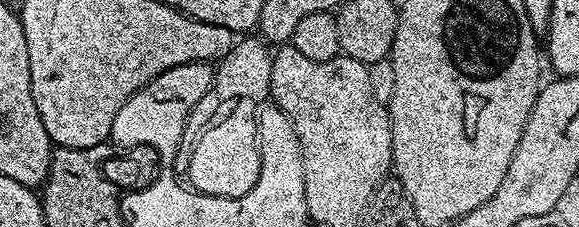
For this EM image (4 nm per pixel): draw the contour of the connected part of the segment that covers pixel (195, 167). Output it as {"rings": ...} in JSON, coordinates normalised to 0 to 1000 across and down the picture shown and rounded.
{"rings":[[[416,423],[402,471],[390,480],[356,559],[342,608],[323,753],[325,815],[347,855],[363,855],[380,872],[411,872],[444,802],[451,753],[451,630],[444,617],[447,533],[447,449],[442,427]]]}

